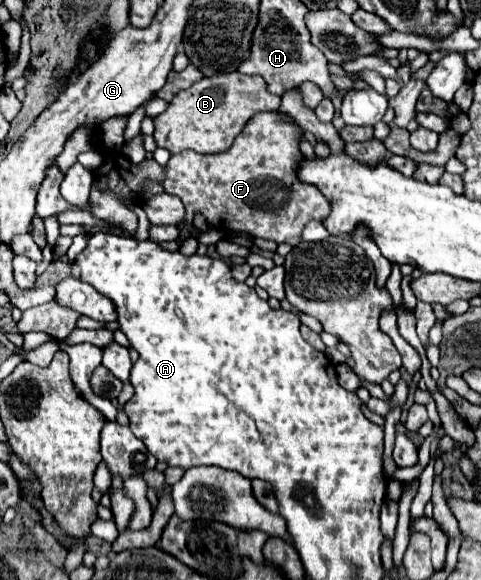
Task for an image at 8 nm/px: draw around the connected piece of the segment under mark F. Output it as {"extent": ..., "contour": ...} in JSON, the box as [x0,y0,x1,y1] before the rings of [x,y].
{"extent":[164,111,328,245],"contour":[[[266,111],[256,113],[244,127],[244,131],[236,137],[234,145],[216,155],[202,155],[196,151],[182,151],[178,155],[172,155],[172,159],[166,165],[166,179],[164,179],[164,191],[178,195],[186,207],[186,215],[192,221],[194,213],[202,213],[210,227],[222,227],[224,231],[244,231],[252,237],[270,239],[276,243],[288,243],[296,245],[302,241],[302,231],[308,221],[324,221],[324,215],[328,215],[328,201],[316,187],[308,183],[300,183],[296,179],[296,167],[300,167],[300,159],[304,159],[300,151],[304,131],[300,125],[282,111]]]}

